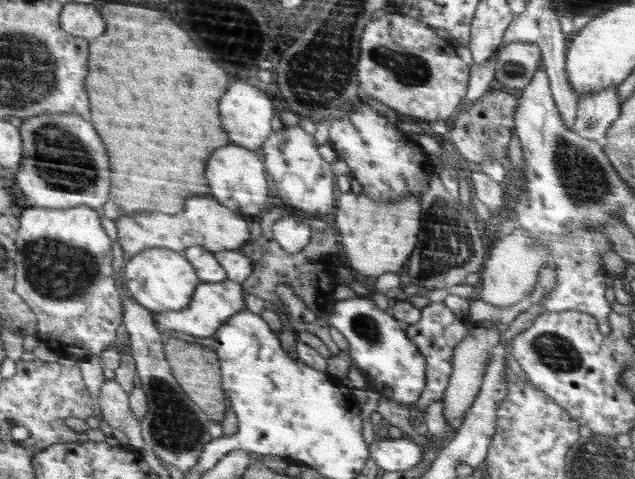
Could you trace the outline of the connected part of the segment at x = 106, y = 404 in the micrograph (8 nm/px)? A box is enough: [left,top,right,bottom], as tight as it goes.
[96,378,144,451]

